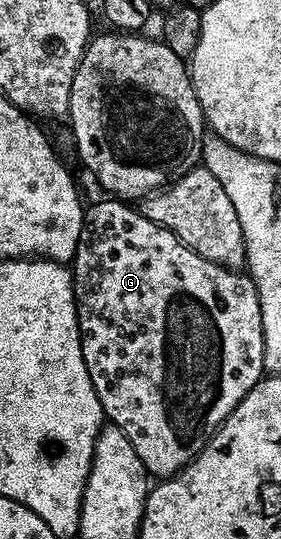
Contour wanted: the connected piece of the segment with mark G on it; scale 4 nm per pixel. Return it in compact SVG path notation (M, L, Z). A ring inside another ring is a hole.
M104 199L108 201L96 201L90 204L84 210L84 226L80 232L78 239L78 247L76 255L71 262L72 271L72 290L76 296L76 318L78 319L78 331L80 332L80 342L82 343L82 359L86 359L86 371L90 371L90 383L94 383L94 391L98 395L98 399L104 408L104 416L113 425L117 425L126 435L126 439L130 439L130 443L134 443L134 451L138 451L138 459L142 459L142 463L148 468L149 474L156 479L167 479L175 477L180 470L192 462L192 460L204 450L204 445L212 438L213 433L219 429L220 425L232 414L234 407L238 407L238 403L260 382L261 377L265 376L264 367L264 336L262 335L262 311L260 310L260 300L258 299L258 291L253 283L251 276L247 272L227 269L218 263L214 263L210 259L202 259L202 255L198 255L194 251L190 251L190 247L186 247L180 240L170 232L169 229L163 229L158 223L154 223L150 219L144 217L143 212L131 209L131 204L125 203L120 199Z

